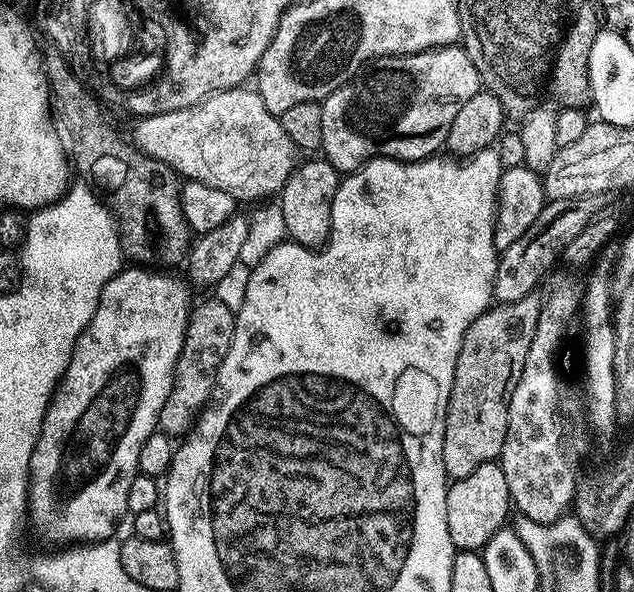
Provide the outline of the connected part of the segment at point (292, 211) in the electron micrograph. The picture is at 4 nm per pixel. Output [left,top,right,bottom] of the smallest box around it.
[277,156,341,251]

